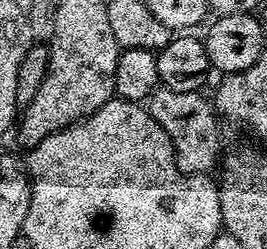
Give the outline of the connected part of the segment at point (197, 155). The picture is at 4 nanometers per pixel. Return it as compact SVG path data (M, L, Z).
M158 87L151 93L145 107L151 117L165 130L171 148L175 151L175 164L186 176L201 176L210 173L215 164L215 120L217 113L203 94L178 92Z

